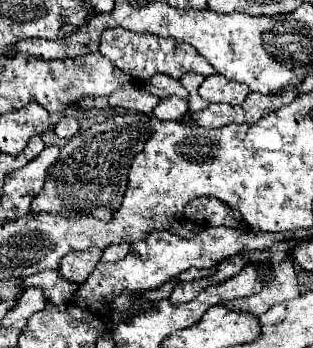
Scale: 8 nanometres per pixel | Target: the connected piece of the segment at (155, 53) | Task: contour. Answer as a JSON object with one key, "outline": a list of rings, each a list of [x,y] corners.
{"outline":[[[113,28],[101,32],[101,46],[99,52],[109,58],[119,70],[125,70],[125,74],[133,74],[133,78],[147,80],[153,74],[167,74],[173,78],[181,78],[185,72],[197,72],[201,76],[215,74],[213,66],[193,50],[193,46],[187,46],[185,42],[177,42],[175,38],[159,38],[153,34],[135,34],[125,28]]]}

